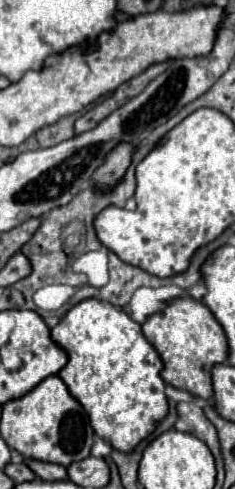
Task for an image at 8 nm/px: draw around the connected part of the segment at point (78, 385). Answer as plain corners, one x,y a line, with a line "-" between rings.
87,299
51,329
51,337
61,343
69,357
59,377
87,411
95,435
121,453
131,453
169,413
165,381
161,379
163,361
143,337
141,325
107,301

